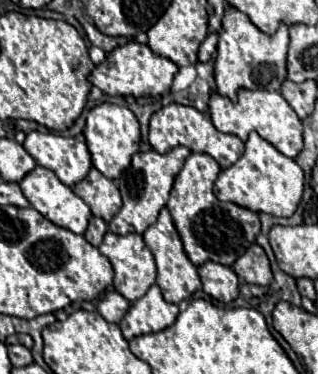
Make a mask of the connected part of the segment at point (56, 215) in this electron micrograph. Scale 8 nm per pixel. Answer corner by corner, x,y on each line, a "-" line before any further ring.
37,165
33,171
29,171
21,181
19,181
19,187
23,191
23,195
27,197
27,201
31,203
31,207
35,207
43,217
47,217
51,223
63,227
63,229
69,229
73,233
85,233
87,229
87,223
91,219
91,209
89,205
77,197
67,185
63,185
57,175
51,171
51,169
45,169
41,165

